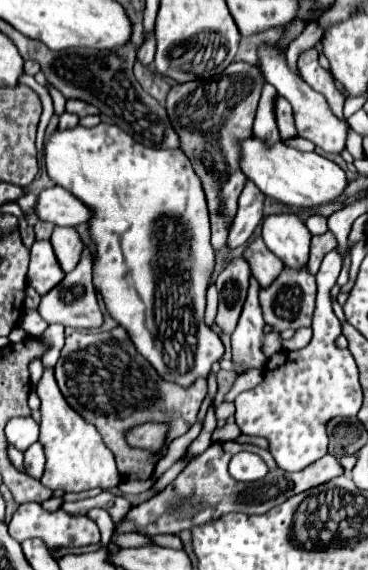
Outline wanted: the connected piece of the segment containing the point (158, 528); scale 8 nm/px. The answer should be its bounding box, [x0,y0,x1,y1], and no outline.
[113,441,341,535]

